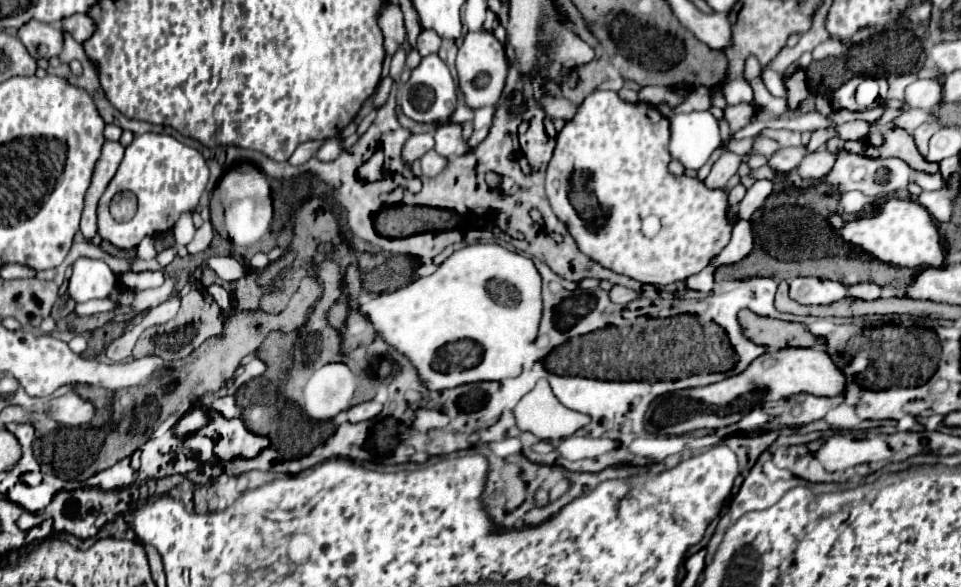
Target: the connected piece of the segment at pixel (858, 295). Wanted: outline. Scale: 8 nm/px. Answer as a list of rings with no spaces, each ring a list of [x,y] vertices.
[[[862,283],[862,285],[850,285],[848,295],[854,299],[864,299],[864,301],[874,301],[882,295],[882,289],[874,283]]]

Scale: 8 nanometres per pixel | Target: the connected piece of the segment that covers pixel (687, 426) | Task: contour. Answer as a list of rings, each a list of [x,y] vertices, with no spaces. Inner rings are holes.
[[[788,347],[778,353],[766,353],[740,375],[714,385],[664,395],[652,403],[646,429],[654,435],[684,435],[696,429],[720,429],[738,423],[746,413],[764,403],[780,401],[796,393],[810,393],[816,397],[838,397],[846,393],[846,373],[836,367],[832,357],[826,353],[826,347]]]

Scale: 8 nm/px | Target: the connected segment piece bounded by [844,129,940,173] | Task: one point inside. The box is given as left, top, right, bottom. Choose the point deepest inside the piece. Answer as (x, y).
(898, 143)

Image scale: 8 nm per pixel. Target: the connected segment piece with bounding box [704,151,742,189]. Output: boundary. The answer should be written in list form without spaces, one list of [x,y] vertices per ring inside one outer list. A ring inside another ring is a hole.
[[[724,151],[722,157],[712,165],[712,171],[710,171],[710,175],[704,179],[704,183],[706,183],[708,187],[712,187],[712,189],[724,187],[724,185],[728,183],[728,179],[730,179],[732,175],[736,175],[740,163],[742,163],[742,157],[740,157],[740,155],[736,155],[736,153],[732,153],[732,151]]]

